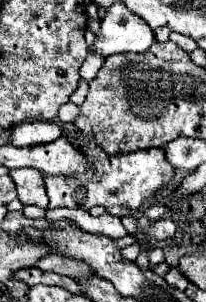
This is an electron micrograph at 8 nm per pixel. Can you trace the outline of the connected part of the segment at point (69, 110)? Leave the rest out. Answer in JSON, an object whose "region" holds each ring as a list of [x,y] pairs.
{"region":[[[67,103],[65,107],[61,107],[59,109],[59,121],[63,121],[63,123],[73,123],[75,119],[77,119],[77,115],[79,115],[79,107],[77,105],[73,105],[73,103]]]}

